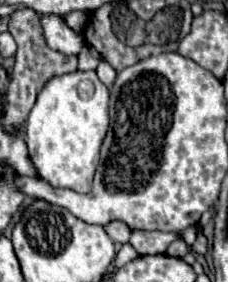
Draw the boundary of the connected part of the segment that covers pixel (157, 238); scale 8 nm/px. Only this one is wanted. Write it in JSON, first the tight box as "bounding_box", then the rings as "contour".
{"bounding_box":[129,230,183,254],"contour":[[[133,230],[129,244],[139,252],[139,254],[165,254],[167,246],[183,237],[180,232],[143,232],[143,230]]]}

